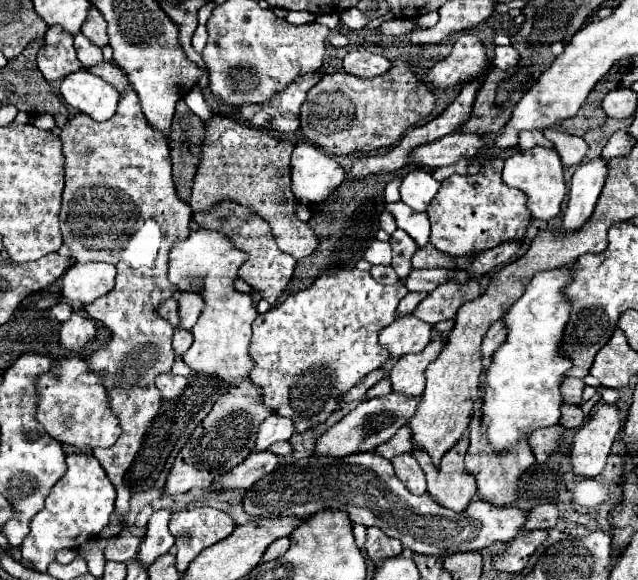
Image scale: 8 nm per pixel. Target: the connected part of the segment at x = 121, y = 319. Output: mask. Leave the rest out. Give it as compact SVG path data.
M130 85L126 89L126 95L122 95L118 109L110 117L110 121L98 123L90 119L88 115L78 113L62 127L60 139L64 143L64 157L66 157L66 187L62 193L62 207L60 207L62 241L70 249L72 259L76 259L78 253L90 253L88 257L94 257L96 261L108 261L118 269L116 287L108 295L86 305L86 313L92 319L102 321L112 331L112 339L102 349L94 351L88 357L88 365L92 371L102 373L106 381L104 387L108 391L112 409L120 419L122 435L112 447L108 449L98 447L92 451L92 455L100 461L108 479L116 487L114 515L120 519L126 519L131 492L128 485L124 483L124 475L128 467L132 465L142 445L142 437L146 429L150 427L152 419L158 415L158 409L162 403L162 397L158 395L154 379L156 375L170 371L176 359L172 351L174 327L156 313L156 307L158 303L170 299L176 293L176 289L166 277L168 253L174 243L184 241L190 235L192 209L188 203L180 201L180 197L176 195L166 137L148 125L140 109L140 99Z

